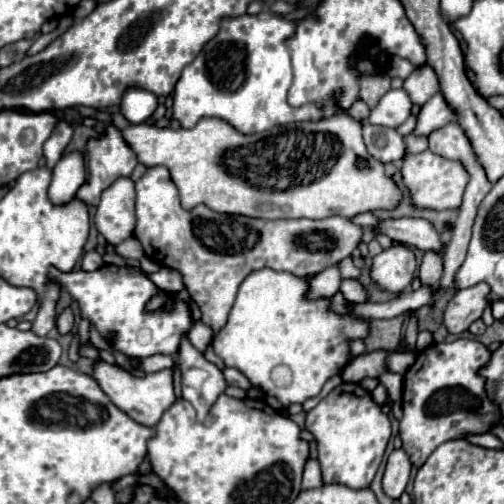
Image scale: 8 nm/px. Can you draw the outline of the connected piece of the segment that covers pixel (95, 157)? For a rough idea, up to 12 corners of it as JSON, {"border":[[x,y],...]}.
{"border":[[114,124],[86,142],[88,178],[76,196],[100,194],[130,176],[138,158]]}

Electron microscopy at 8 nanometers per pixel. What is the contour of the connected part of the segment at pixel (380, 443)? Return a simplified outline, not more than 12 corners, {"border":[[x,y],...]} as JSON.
{"border":[[360,384],[306,416],[326,484],[368,488],[390,420]]}

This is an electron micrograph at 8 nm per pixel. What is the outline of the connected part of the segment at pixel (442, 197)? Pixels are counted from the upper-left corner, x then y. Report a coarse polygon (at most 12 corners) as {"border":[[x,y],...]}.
{"border":[[430,150],[406,154],[404,184],[418,208],[460,208],[466,166]]}

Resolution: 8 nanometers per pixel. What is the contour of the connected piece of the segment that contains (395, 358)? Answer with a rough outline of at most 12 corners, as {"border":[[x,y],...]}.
{"border":[[412,352],[388,354],[386,368],[404,374],[414,362]]}

